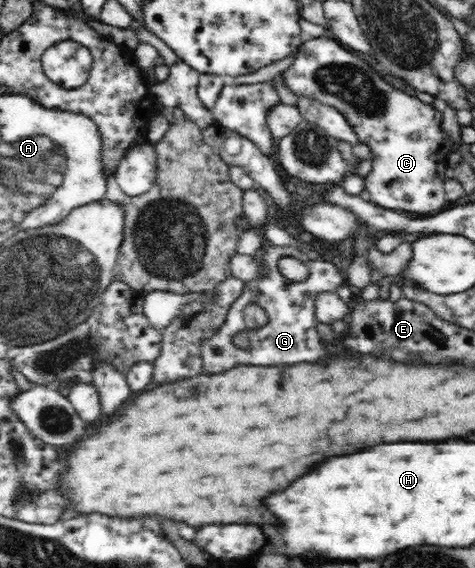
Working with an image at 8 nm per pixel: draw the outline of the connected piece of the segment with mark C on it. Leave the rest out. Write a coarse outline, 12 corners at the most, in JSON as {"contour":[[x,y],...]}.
{"contour":[[307,38],[286,88],[370,147],[370,201],[442,210],[442,112],[334,38]]}

